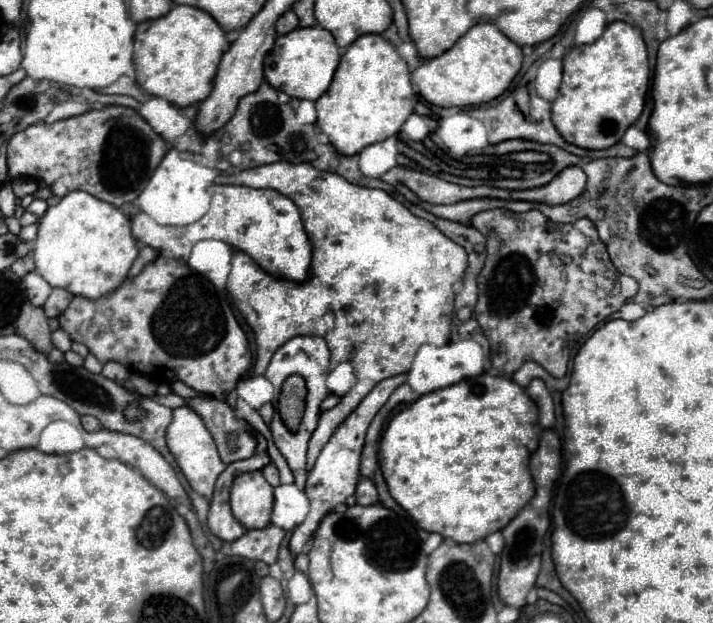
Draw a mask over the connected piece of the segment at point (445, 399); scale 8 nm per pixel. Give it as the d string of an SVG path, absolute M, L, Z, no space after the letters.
M480 374L454 386L424 394L396 414L382 433L378 452L380 468L392 498L418 522L422 530L436 532L442 538L452 538L458 544L478 542L488 534L502 530L534 496L528 458L538 446L540 430L538 408L516 382Z

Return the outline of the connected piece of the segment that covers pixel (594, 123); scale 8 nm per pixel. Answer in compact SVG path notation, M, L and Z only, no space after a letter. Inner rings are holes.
M612 22L594 44L572 48L564 56L562 64L564 64L564 78L562 78L560 94L552 102L552 122L556 130L562 134L566 142L576 144L580 148L602 150L614 146L624 136L624 132L638 120L646 102L650 67L642 32L626 22Z

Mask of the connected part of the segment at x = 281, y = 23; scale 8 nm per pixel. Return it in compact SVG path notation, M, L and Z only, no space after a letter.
M288 10L286 14L282 14L282 16L278 18L276 30L278 30L278 34L288 34L288 32L294 30L294 28L298 28L298 16L296 16L292 10Z

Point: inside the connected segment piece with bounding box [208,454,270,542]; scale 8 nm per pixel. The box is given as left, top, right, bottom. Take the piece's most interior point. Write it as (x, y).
(221, 522)

